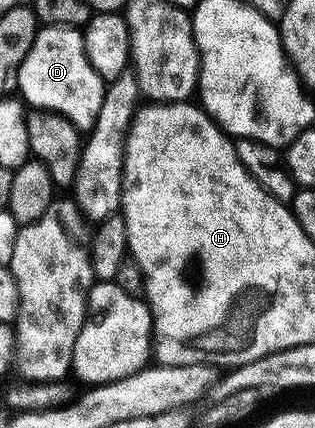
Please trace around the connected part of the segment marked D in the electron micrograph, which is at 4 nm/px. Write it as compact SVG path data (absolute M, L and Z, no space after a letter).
M44 25L37 28L36 38L22 59L16 84L19 96L32 109L49 109L61 113L74 127L87 131L94 127L98 111L102 107L106 82L90 67L84 50L84 34L70 25Z

